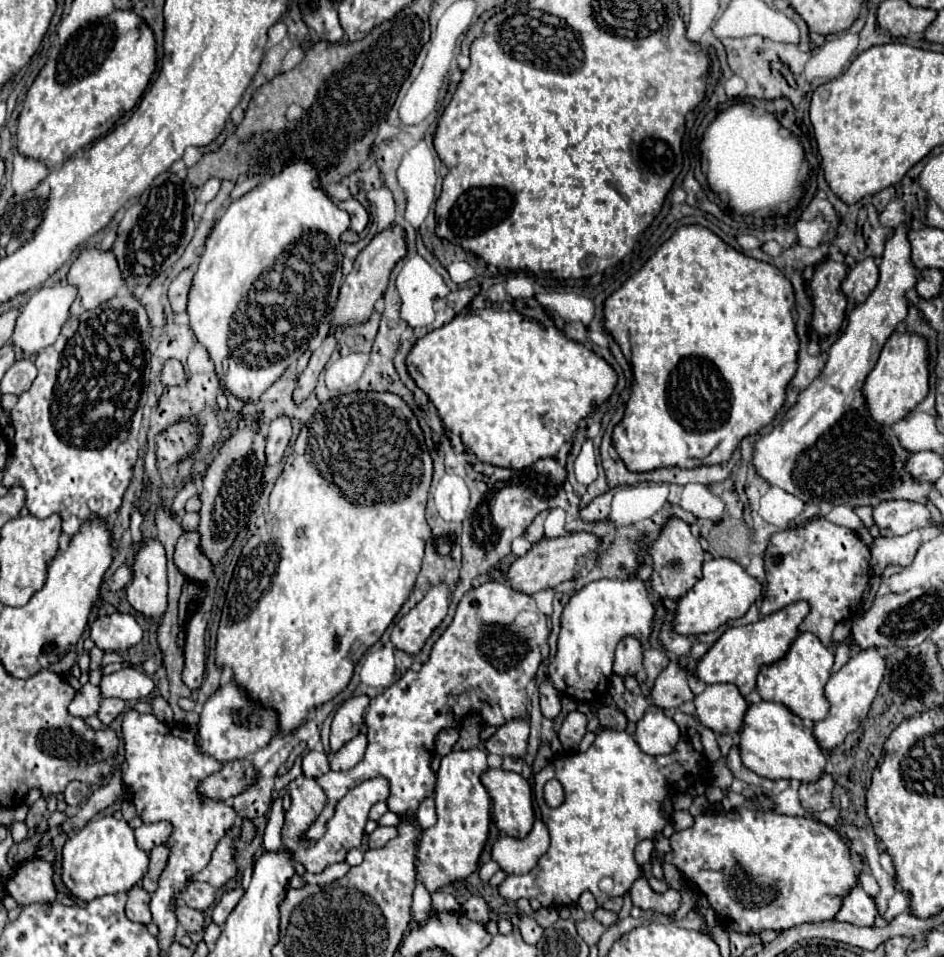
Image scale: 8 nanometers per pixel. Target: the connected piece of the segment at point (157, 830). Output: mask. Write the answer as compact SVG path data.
M153 823L153 825L141 825L135 829L135 841L139 849L149 851L157 845L165 843L165 837L169 837L171 825L169 823Z

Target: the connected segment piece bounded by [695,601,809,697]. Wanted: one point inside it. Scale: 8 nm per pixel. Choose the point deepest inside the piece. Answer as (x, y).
(740, 651)

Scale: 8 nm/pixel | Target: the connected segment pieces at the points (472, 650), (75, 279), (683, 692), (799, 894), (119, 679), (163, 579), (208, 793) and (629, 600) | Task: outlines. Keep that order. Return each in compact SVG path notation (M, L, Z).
M487 581L475 589L469 589L463 599L457 605L455 617L451 625L445 629L445 633L433 643L429 659L421 665L421 669L415 673L413 669L405 671L401 679L393 685L389 685L381 695L371 699L369 713L365 717L365 723L369 727L367 733L367 749L361 763L357 763L349 771L329 771L315 781L323 787L323 791L329 797L329 805L321 811L321 815L305 829L303 839L305 841L317 841L325 835L325 823L333 815L333 801L339 801L353 785L359 785L361 781L369 777L387 777L389 781L389 797L387 807L397 817L409 817L417 813L419 803L433 795L435 789L435 773L431 767L423 767L423 749L433 751L435 737L445 727L459 727L461 719L467 713L479 713L487 725L503 725L505 721L511 721L513 717L527 717L529 709L529 697L527 697L527 685L535 677L535 671L539 663L549 655L549 627L547 617L537 611L537 605L533 597L525 593L517 593L507 583Z
M85 249L73 261L67 281L77 287L77 299L71 305L71 317L79 317L83 311L91 311L107 299L115 297L123 287L121 271L113 253L99 249Z
M673 659L669 661L667 669L655 679L653 687L651 687L651 695L649 701L653 707L669 711L669 709L677 709L683 703L691 701L693 693L687 685L687 673L683 667L679 667L679 663Z
M755 809L701 813L695 817L693 827L673 833L669 841L671 853L665 853L665 863L675 865L687 881L705 893L721 925L745 935L755 935L763 929L785 931L801 923L833 919L841 907L841 897L849 893L863 869L861 857L851 855L847 843L815 817L757 813Z
M123 667L117 673L105 675L99 683L99 689L101 689L103 697L119 697L125 701L127 699L139 701L139 699L151 697L155 683L145 673L139 673L133 667Z
M157 539L141 543L135 553L133 579L127 585L131 607L145 617L161 619L167 609L167 569L165 549Z
M227 761L223 763L221 771L209 775L205 781L199 783L197 793L205 799L213 801L227 801L241 793L247 785L257 779L255 765L251 761Z
M601 579L579 589L563 609L561 633L557 641L555 661L549 665L549 679L559 693L577 701L597 701L605 695L605 681L613 669L615 647L621 637L637 637L647 641L651 635L653 603L647 597L643 581L631 579Z

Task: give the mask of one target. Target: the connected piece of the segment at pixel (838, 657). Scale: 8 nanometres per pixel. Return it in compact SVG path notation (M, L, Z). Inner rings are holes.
M845 641L845 643L841 643L837 649L835 649L835 663L833 663L833 673L837 673L847 661L849 661L849 657L851 657L851 647L849 647L849 643Z

